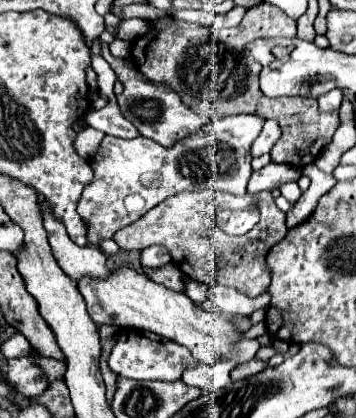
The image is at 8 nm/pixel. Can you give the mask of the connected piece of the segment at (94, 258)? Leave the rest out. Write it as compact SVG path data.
M49 201L41 203L41 213L43 213L43 227L49 237L51 253L67 277L71 277L73 281L79 281L83 277L91 277L91 279L109 277L111 271L107 269L107 257L99 247L75 245L69 239L65 225L53 215Z

